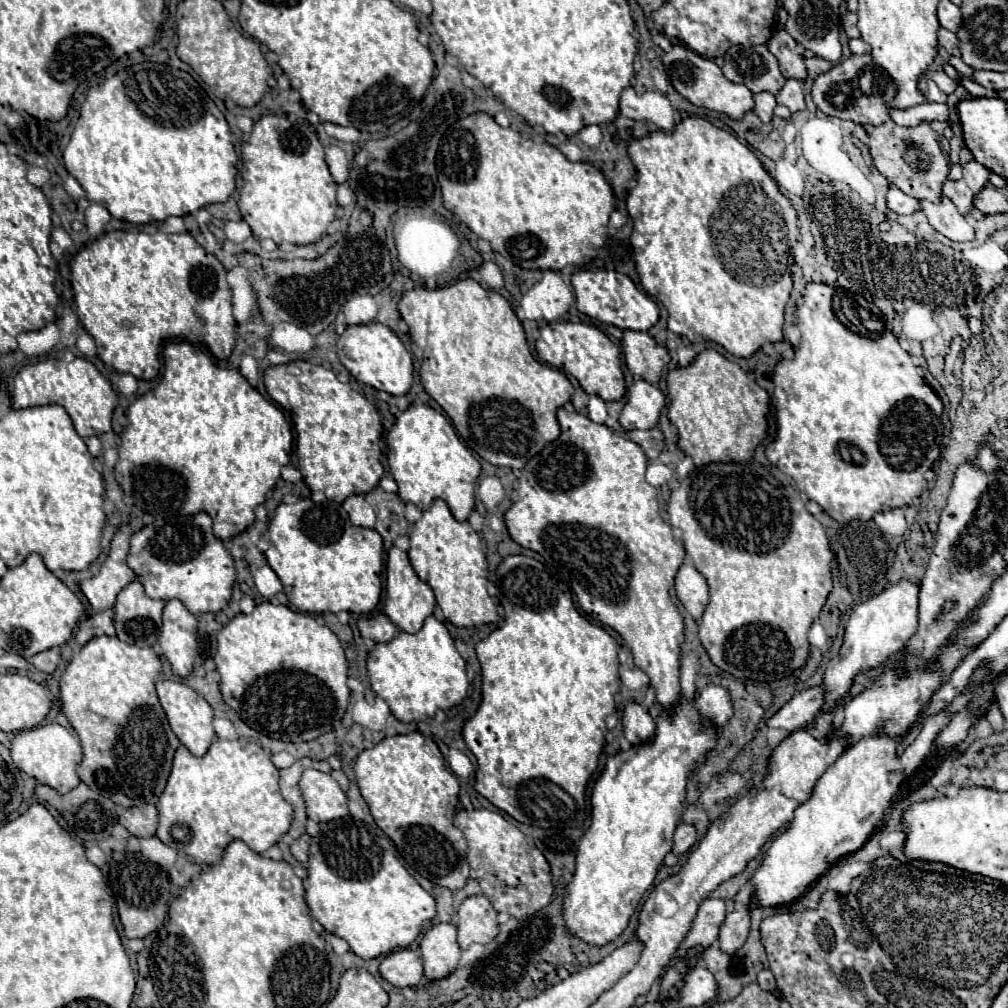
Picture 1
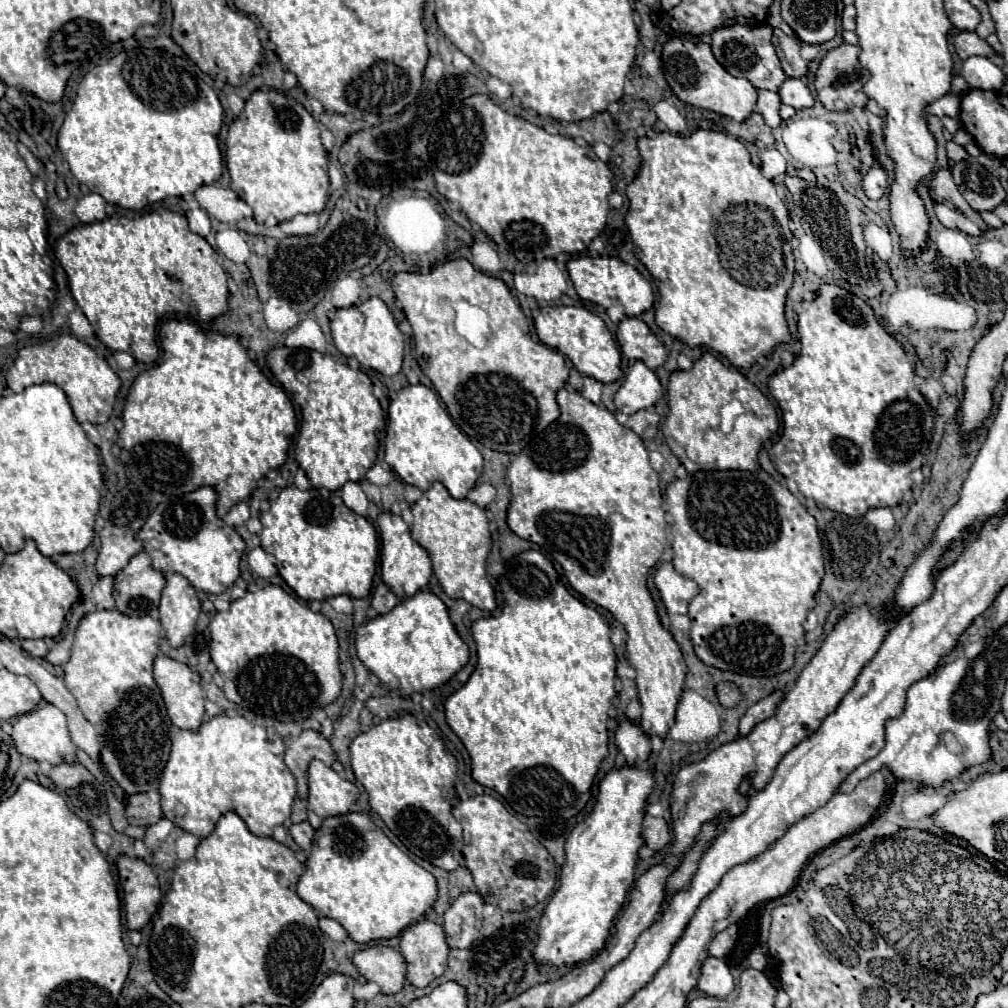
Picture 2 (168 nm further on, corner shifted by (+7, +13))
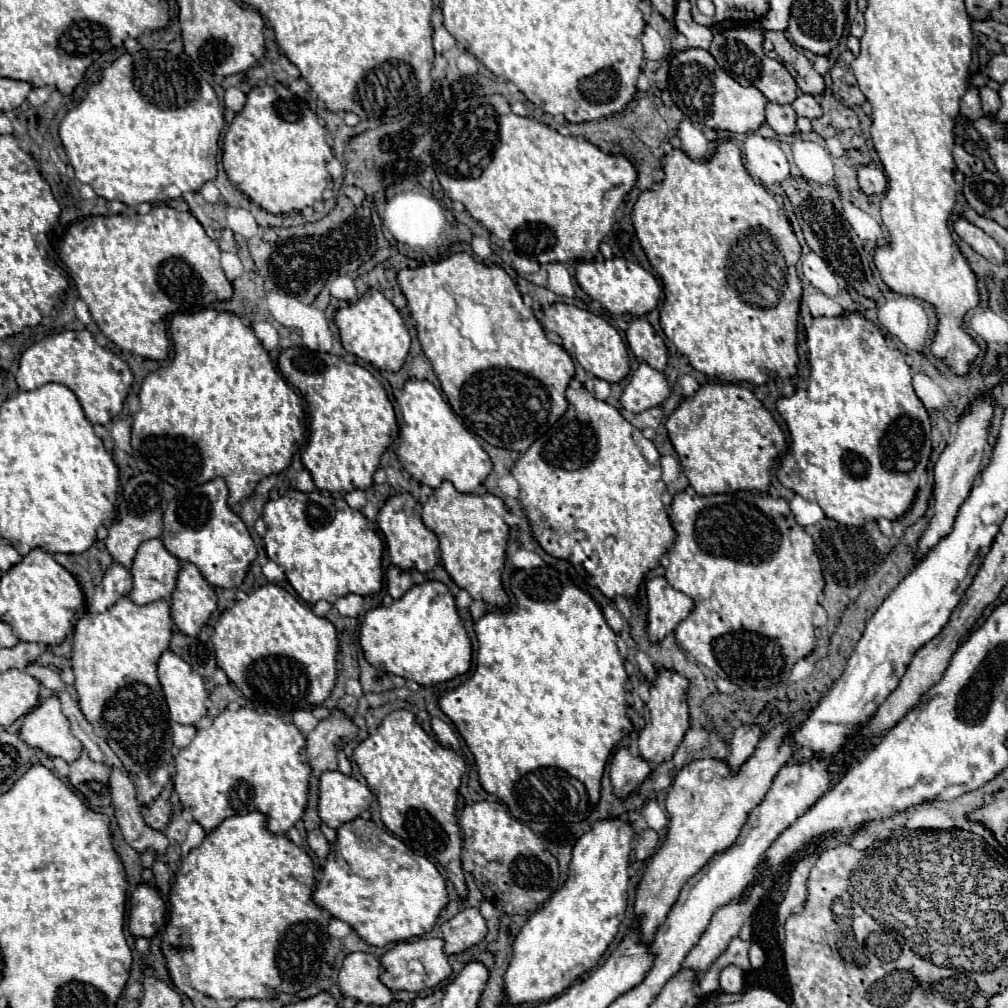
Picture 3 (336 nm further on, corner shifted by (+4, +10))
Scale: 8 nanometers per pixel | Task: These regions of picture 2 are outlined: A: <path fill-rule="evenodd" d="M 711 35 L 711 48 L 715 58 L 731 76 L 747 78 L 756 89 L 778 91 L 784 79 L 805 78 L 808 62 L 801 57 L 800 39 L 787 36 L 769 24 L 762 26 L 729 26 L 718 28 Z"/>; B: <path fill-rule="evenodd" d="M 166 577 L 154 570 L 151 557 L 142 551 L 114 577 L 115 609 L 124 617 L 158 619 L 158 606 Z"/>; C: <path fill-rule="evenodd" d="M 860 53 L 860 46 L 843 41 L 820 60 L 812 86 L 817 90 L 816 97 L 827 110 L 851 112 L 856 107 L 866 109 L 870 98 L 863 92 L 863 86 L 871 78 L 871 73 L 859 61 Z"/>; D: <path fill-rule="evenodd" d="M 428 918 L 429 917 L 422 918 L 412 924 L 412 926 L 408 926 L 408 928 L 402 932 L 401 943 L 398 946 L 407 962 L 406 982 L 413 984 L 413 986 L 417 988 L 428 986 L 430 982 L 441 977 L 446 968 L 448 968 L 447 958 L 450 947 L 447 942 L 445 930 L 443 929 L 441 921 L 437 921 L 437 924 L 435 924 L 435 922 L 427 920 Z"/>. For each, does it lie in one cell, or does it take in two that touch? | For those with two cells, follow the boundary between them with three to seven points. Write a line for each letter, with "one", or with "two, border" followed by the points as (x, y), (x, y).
A: two, border (772, 28), (771, 40), (774, 50), (782, 70), (788, 76)
B: one
C: one
D: one

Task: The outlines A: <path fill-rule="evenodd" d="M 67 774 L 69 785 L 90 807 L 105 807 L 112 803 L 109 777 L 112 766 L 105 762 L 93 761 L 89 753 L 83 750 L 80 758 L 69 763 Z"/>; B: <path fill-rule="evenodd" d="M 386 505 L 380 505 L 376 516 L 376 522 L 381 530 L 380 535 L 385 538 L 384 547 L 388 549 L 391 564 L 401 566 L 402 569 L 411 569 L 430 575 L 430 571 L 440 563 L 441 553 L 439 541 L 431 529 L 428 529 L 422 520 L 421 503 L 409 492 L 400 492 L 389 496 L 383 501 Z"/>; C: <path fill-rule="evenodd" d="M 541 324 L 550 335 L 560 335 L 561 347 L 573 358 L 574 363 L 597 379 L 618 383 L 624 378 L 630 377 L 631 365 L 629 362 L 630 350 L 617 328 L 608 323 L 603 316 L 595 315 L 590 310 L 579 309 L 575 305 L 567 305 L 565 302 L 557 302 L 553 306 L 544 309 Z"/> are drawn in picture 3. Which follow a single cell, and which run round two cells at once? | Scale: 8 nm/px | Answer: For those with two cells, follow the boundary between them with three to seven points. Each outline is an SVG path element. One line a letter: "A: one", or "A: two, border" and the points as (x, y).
A: one
B: one
C: one

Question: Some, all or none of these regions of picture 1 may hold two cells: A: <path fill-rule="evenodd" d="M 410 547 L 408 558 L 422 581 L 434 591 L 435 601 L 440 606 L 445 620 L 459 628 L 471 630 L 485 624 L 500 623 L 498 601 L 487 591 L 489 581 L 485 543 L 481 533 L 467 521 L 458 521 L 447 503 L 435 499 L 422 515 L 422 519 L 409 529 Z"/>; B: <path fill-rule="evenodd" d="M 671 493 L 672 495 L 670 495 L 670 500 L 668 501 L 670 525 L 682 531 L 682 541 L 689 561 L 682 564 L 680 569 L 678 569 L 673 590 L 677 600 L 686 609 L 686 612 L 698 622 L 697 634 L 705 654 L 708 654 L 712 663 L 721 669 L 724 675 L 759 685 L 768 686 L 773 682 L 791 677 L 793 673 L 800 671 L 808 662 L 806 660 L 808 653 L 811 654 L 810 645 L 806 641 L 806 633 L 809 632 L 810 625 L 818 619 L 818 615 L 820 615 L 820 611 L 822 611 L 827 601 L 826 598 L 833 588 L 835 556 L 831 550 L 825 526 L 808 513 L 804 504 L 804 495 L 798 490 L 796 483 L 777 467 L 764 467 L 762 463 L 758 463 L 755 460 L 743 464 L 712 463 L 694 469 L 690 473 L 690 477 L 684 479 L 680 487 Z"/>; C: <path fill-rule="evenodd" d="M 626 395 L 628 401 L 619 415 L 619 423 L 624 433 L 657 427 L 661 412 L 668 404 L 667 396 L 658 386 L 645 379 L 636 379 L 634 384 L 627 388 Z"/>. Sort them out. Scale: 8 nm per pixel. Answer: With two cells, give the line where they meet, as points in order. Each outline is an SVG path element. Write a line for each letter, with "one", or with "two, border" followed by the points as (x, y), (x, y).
A: one
B: two, border (688, 562), (705, 580), (708, 588), (708, 601), (698, 622)
C: one

